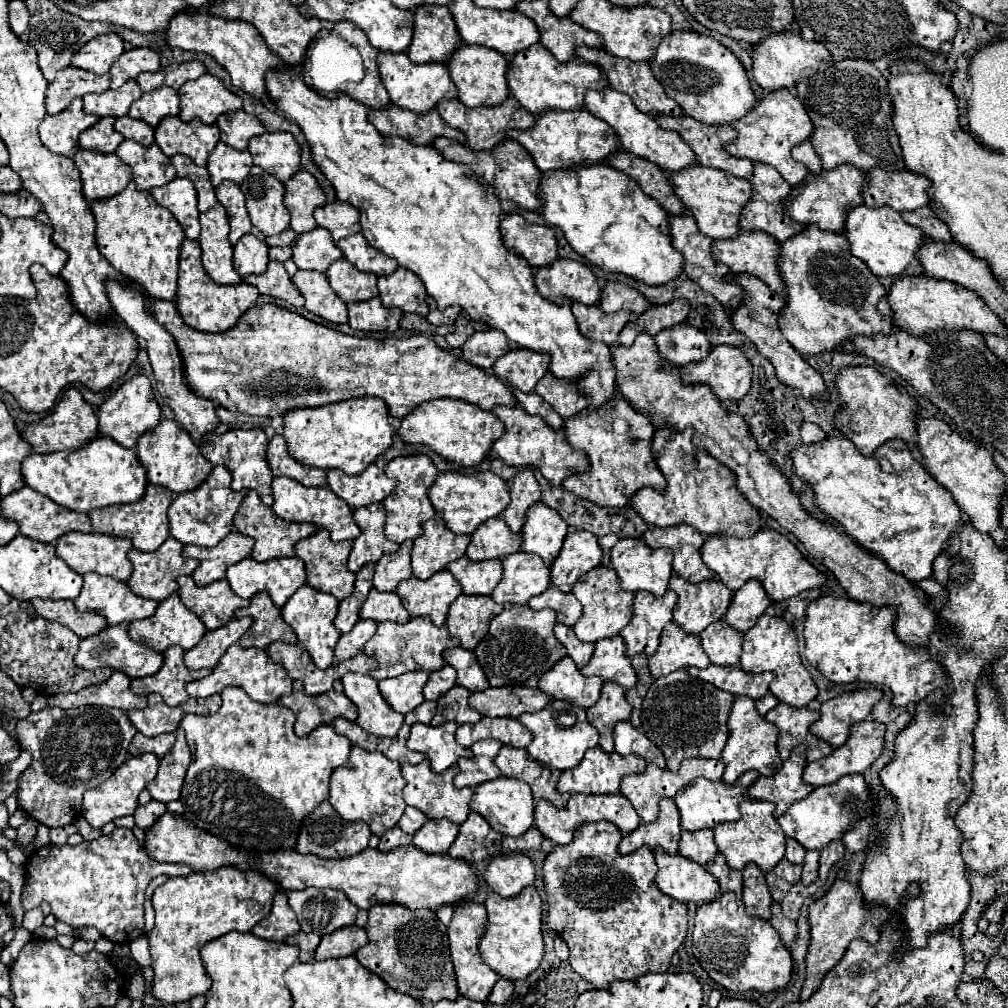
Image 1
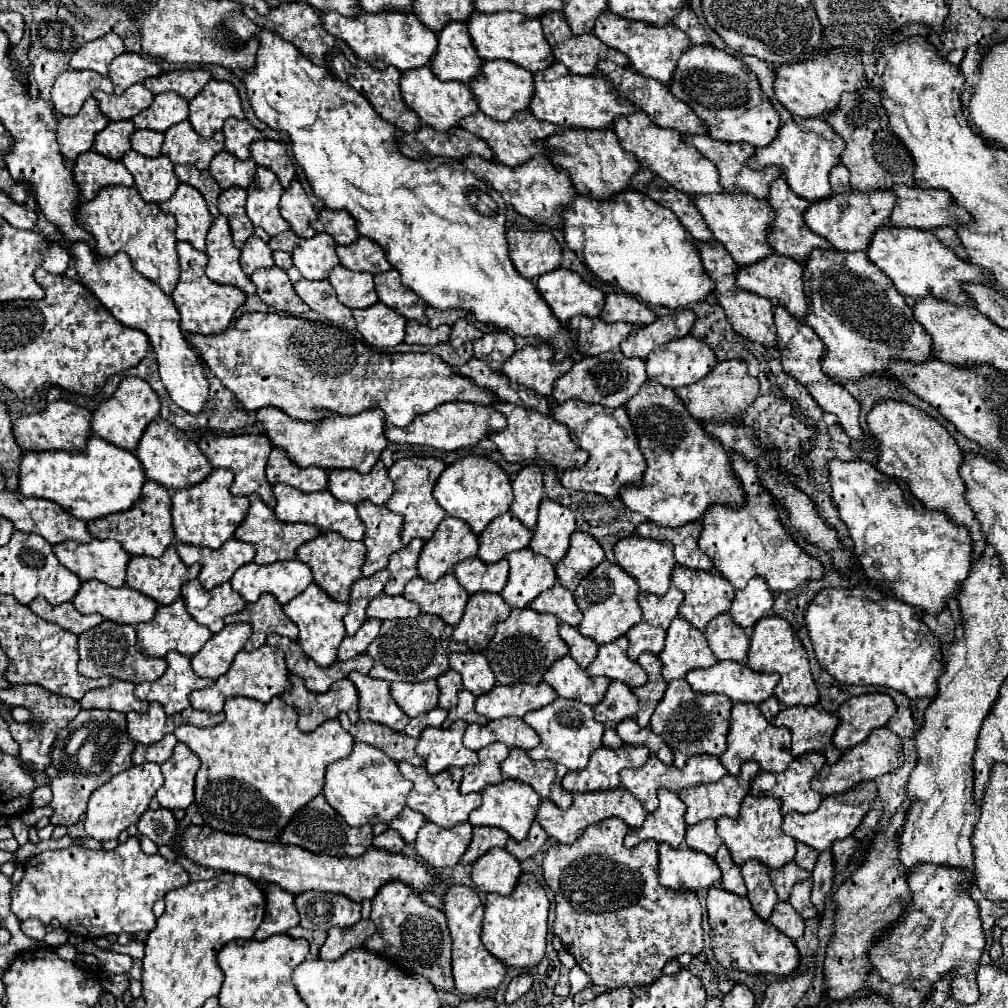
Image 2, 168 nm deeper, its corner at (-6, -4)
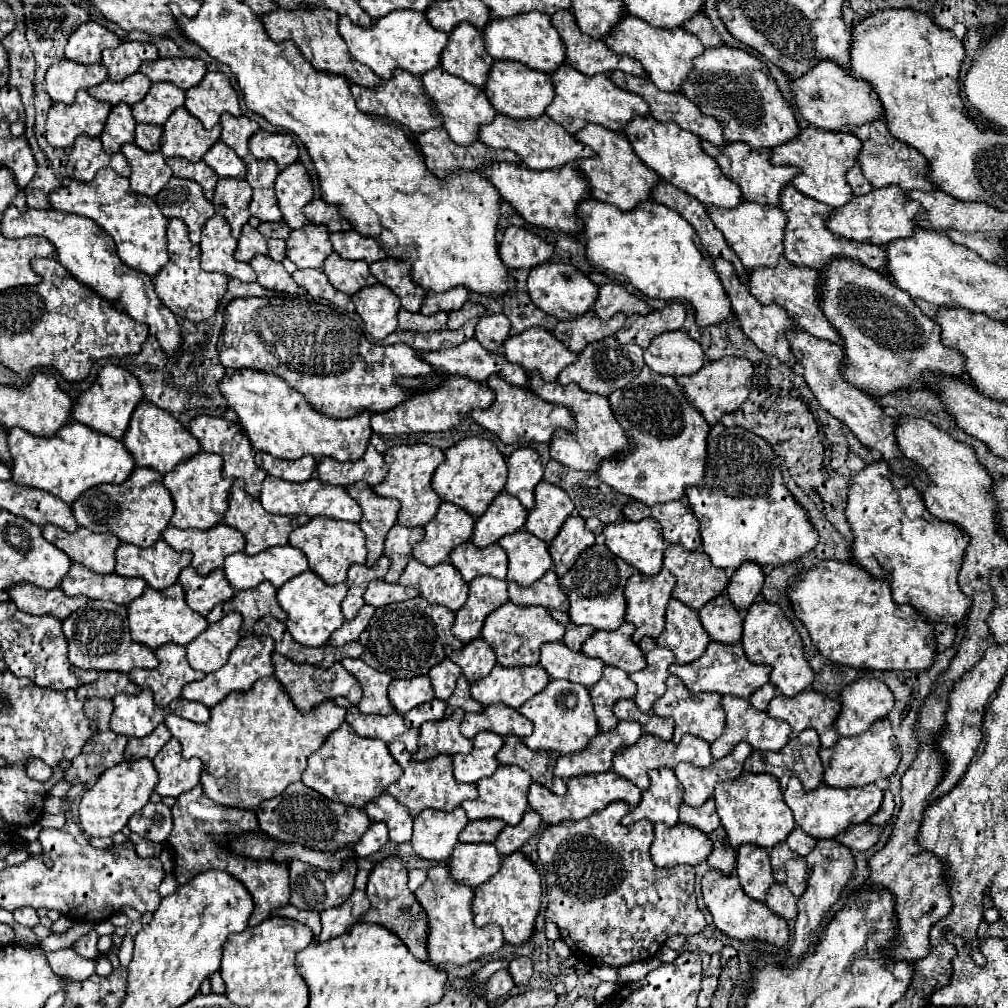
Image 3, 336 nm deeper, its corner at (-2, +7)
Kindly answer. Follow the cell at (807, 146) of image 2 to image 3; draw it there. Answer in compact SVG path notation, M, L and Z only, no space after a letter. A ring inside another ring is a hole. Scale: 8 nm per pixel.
M807 127L795 141L779 145L771 153L775 165L795 165L801 167L801 177L793 179L793 187L819 203L825 203L833 209L847 205L853 199L853 191L845 181L845 173L857 163L857 155L863 143L853 133L833 133L815 127Z

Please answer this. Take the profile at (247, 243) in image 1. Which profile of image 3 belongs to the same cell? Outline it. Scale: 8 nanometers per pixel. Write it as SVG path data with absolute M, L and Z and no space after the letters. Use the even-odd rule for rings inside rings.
M245 225L241 231L241 237L239 237L239 247L235 251L235 259L251 261L253 255L257 255L257 253L267 255L267 239L251 225Z

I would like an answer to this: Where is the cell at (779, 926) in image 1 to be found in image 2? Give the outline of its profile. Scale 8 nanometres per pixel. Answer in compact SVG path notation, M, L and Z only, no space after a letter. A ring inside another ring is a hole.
M777 902L769 922L781 930L785 936L789 936L791 940L797 940L803 936L803 928L805 928L805 920L793 910L793 906L789 902Z

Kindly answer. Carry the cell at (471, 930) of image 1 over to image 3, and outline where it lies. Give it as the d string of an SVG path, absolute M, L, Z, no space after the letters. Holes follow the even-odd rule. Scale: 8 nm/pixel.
M439 863L429 867L427 881L415 891L415 897L425 909L429 919L427 953L433 965L439 965L441 969L445 969L445 965L465 965L479 957L491 955L503 947L505 941L499 925L485 925L485 927L473 925L473 913L471 913L473 889L467 885L457 885L447 865Z

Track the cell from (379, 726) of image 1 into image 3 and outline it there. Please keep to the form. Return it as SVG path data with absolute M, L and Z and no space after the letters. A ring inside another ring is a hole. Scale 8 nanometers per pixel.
M343 659L341 665L361 683L363 687L363 699L359 701L361 713L379 713L387 715L393 713L395 709L389 703L389 693L387 687L391 683L389 673L379 673L377 669L371 669L365 665L361 659Z

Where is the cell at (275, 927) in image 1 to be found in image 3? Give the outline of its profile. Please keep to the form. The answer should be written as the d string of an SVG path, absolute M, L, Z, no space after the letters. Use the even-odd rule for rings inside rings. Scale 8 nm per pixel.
M201 785L189 789L187 793L177 797L177 803L171 809L173 813L173 831L167 839L167 847L171 855L175 855L175 879L179 885L191 881L197 873L209 869L221 869L233 875L237 881L245 885L251 893L255 909L249 919L249 925L255 927L265 921L273 909L289 903L289 869L287 865L275 865L273 861L251 861L251 857L243 857L235 853L225 841L217 841L217 835L245 835L257 833L259 825L255 821L255 811L247 809L231 809L225 805L215 805L209 797L205 797Z

